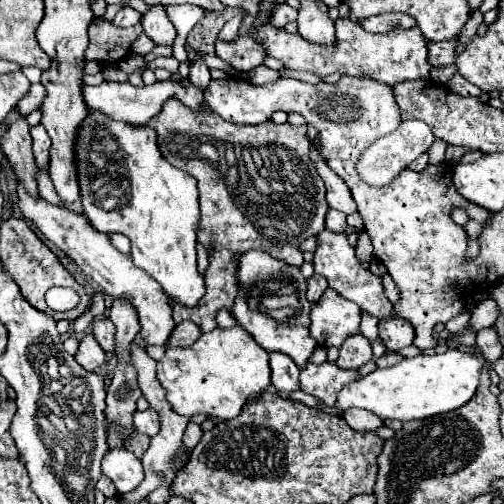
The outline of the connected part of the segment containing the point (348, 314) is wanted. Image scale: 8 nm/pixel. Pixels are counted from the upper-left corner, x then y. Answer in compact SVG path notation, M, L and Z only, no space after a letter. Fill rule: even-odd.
M327 289L311 309L311 335L321 347L341 347L343 341L359 333L361 309L357 303Z

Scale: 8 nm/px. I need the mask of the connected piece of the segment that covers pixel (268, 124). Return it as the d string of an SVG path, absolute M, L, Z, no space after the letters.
M167 99L161 107L161 113L149 119L147 127L151 127L157 133L157 147L161 155L173 167L187 171L199 181L201 219L199 219L197 239L209 251L209 267L204 274L206 292L199 305L193 309L177 307L175 303L171 307L175 323L189 319L199 325L201 333L207 333L215 329L213 317L217 315L217 311L222 308L231 309L233 306L238 290L235 267L237 267L237 257L243 251L261 249L271 253L275 259L293 263L295 267L303 263L303 255L297 249L299 241L313 237L317 235L317 231L325 229L325 213L329 209L325 201L325 185L309 159L307 127L295 127L289 123L275 125L273 121L265 121L261 125L225 123L219 115L213 115L213 111L207 113L189 111L189 107L185 107L177 99Z

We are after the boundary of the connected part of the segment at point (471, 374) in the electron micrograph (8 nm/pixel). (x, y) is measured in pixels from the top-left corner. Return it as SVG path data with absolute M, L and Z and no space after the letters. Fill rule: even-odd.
M447 349L441 355L427 355L421 353L411 359L403 359L401 363L387 367L387 369L375 369L367 377L361 377L355 383L345 385L337 393L337 407L341 411L347 409L367 409L379 415L381 419L399 419L399 421L411 421L411 419L427 419L439 413L455 411L463 407L477 391L481 369L489 365L487 359L479 353L465 353L461 349Z

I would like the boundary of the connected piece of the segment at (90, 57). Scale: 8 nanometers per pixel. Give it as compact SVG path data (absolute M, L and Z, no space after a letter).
M95 17L89 25L89 47L85 51L85 61L99 61L105 65L117 63L129 49L131 43L141 35L143 27L137 23L133 27L115 27L107 19Z

